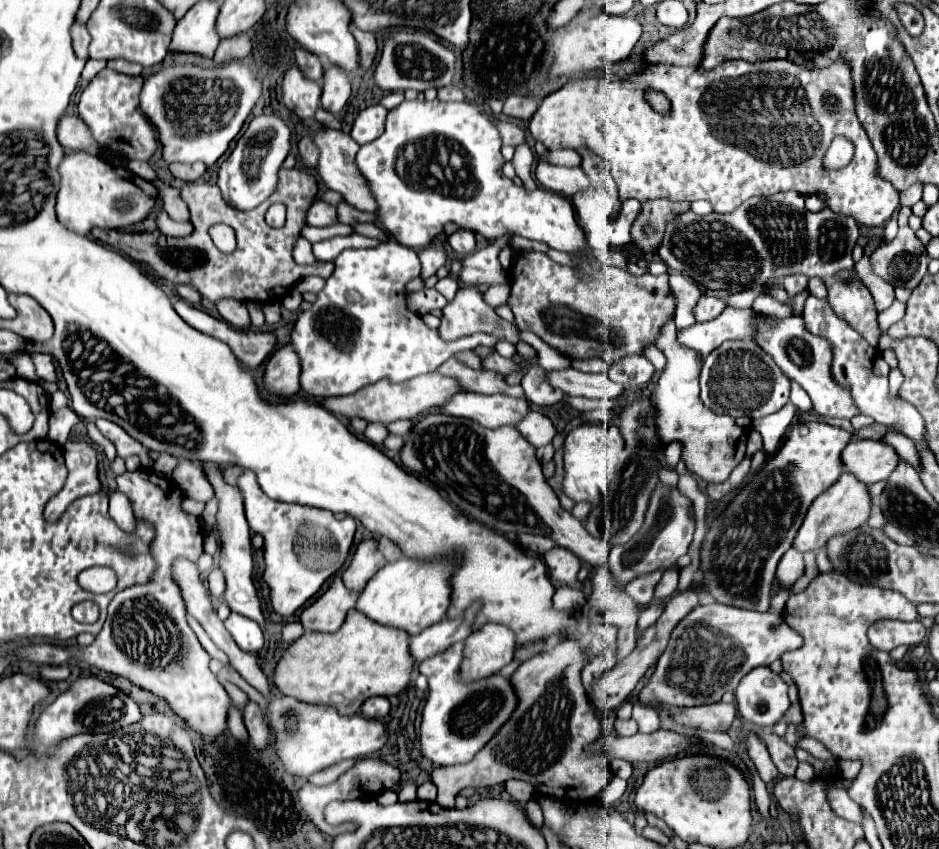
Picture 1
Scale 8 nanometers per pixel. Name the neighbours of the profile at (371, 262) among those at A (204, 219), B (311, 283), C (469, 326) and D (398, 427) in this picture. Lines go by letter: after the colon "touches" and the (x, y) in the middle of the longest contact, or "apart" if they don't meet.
A: touches (333, 270)
B: touches (322, 287)
C: touches (466, 335)
D: apart

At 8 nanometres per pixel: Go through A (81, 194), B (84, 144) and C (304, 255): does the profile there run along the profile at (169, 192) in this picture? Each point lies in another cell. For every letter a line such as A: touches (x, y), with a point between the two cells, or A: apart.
A: touches (155, 189)
B: apart
C: apart

